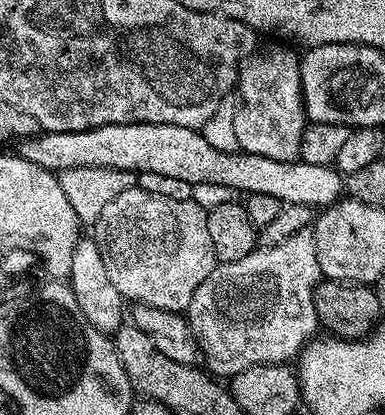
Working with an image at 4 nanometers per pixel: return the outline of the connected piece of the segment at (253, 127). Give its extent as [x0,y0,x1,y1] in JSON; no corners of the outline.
[233,46,306,162]

